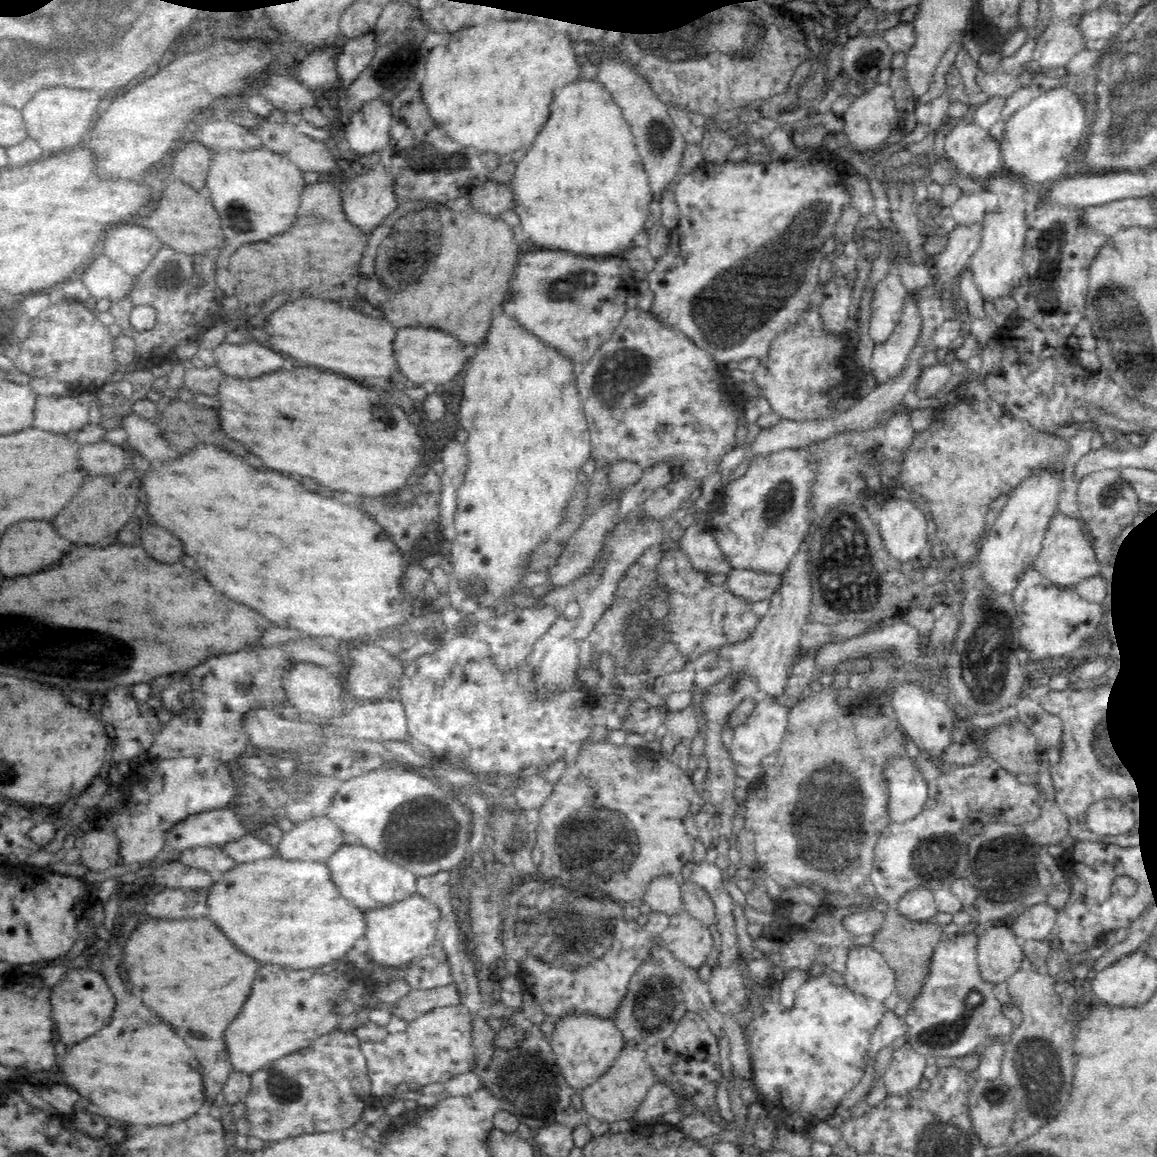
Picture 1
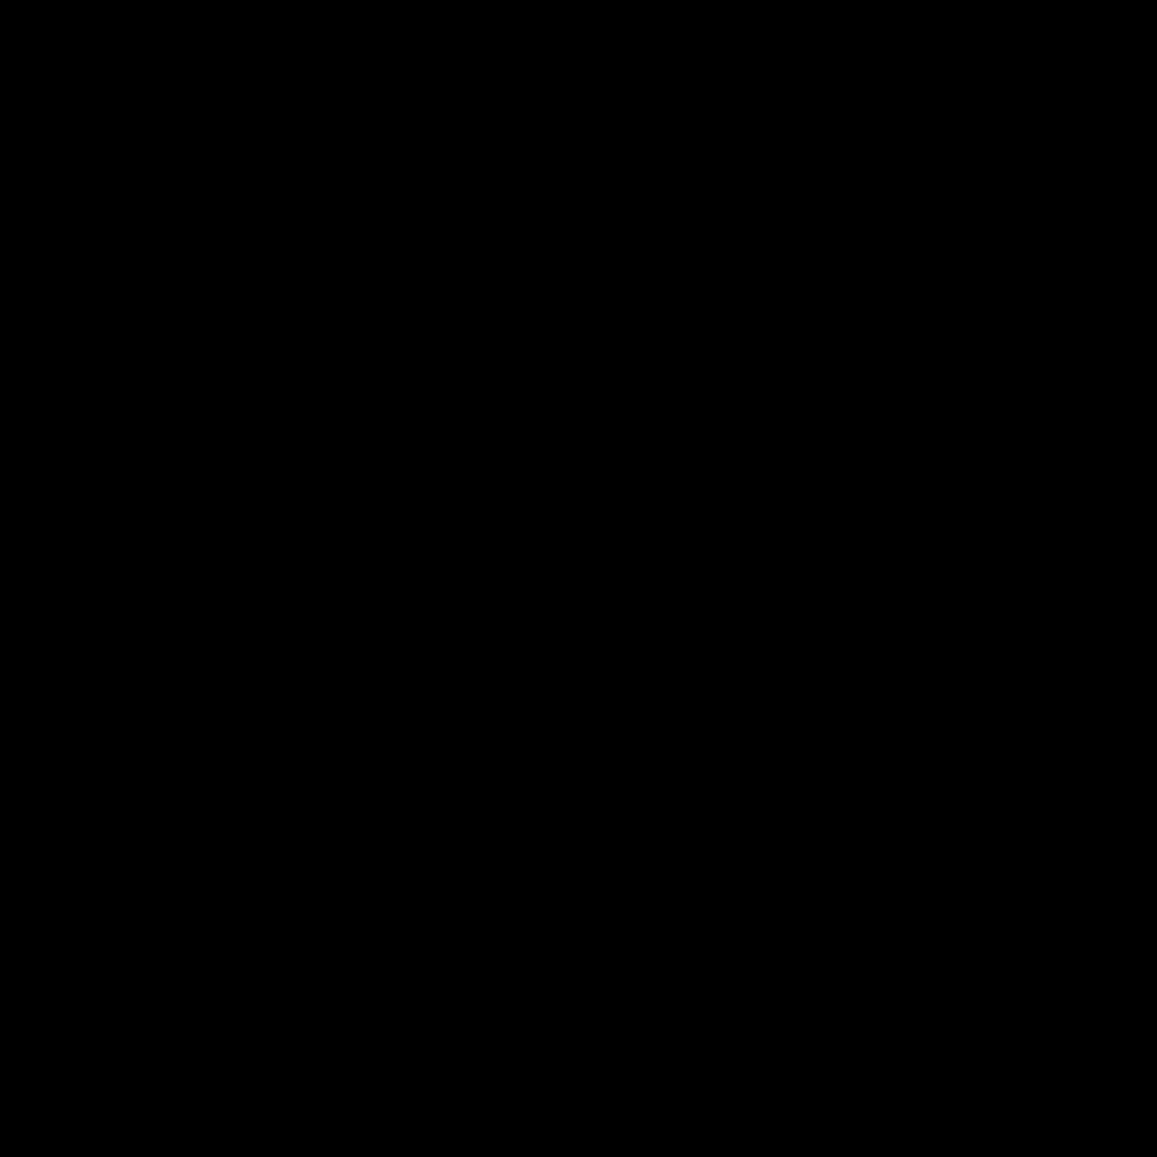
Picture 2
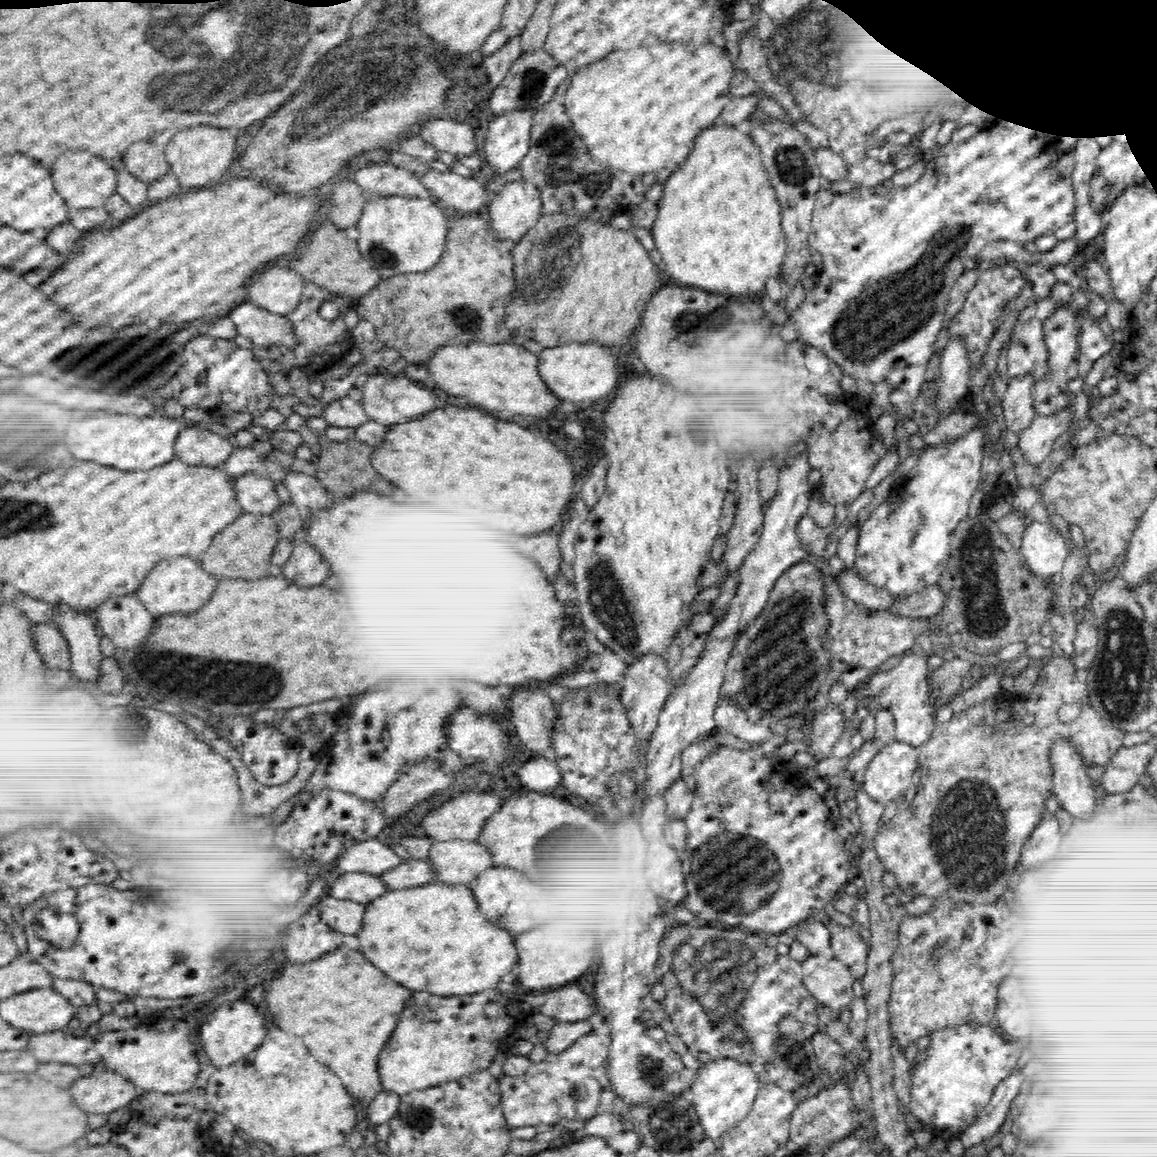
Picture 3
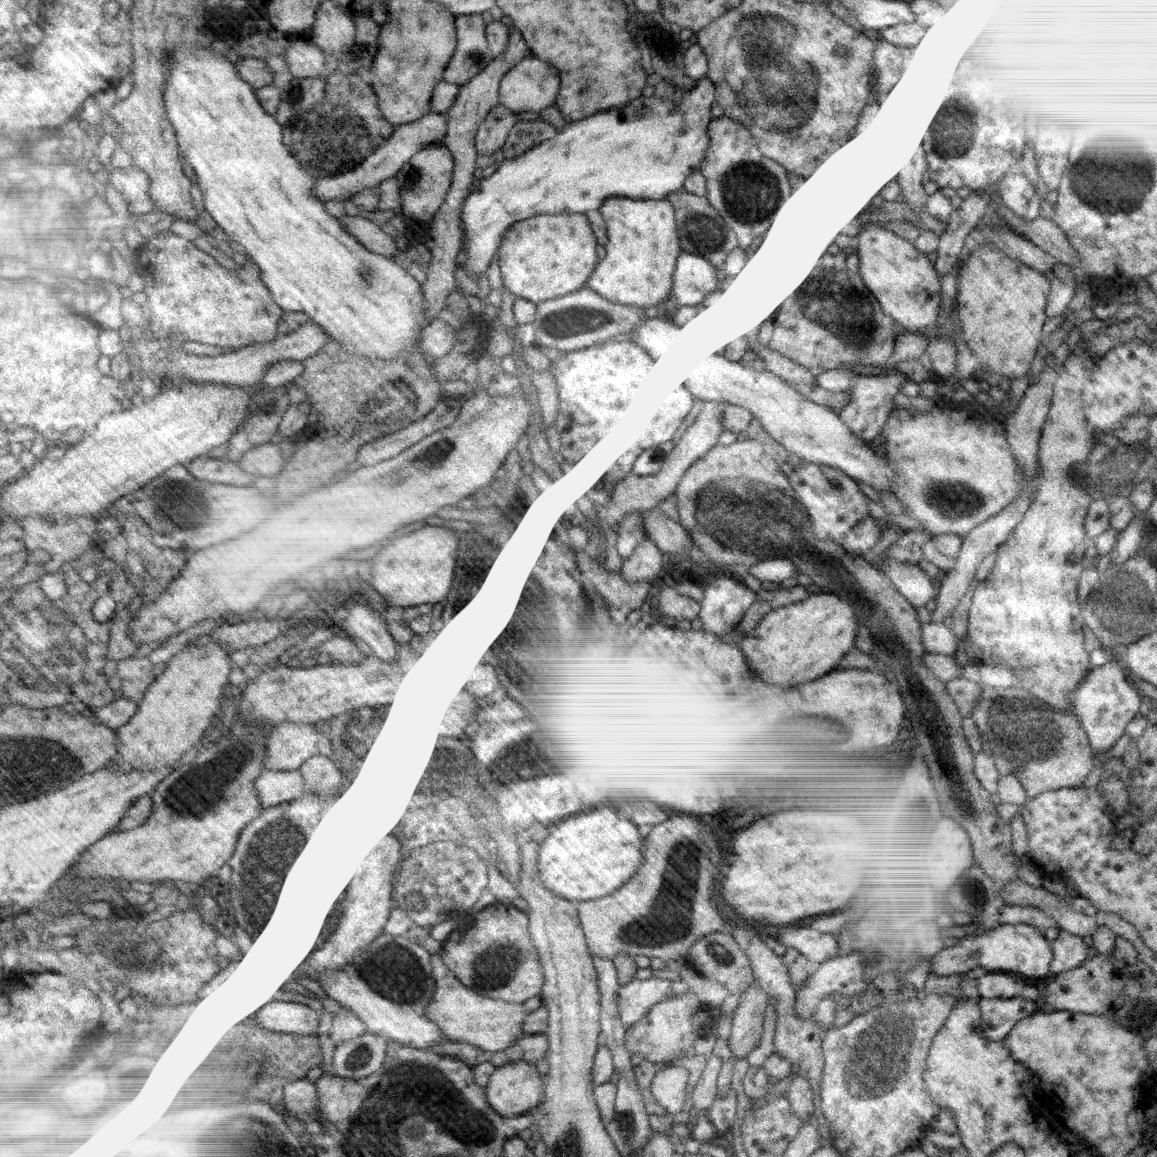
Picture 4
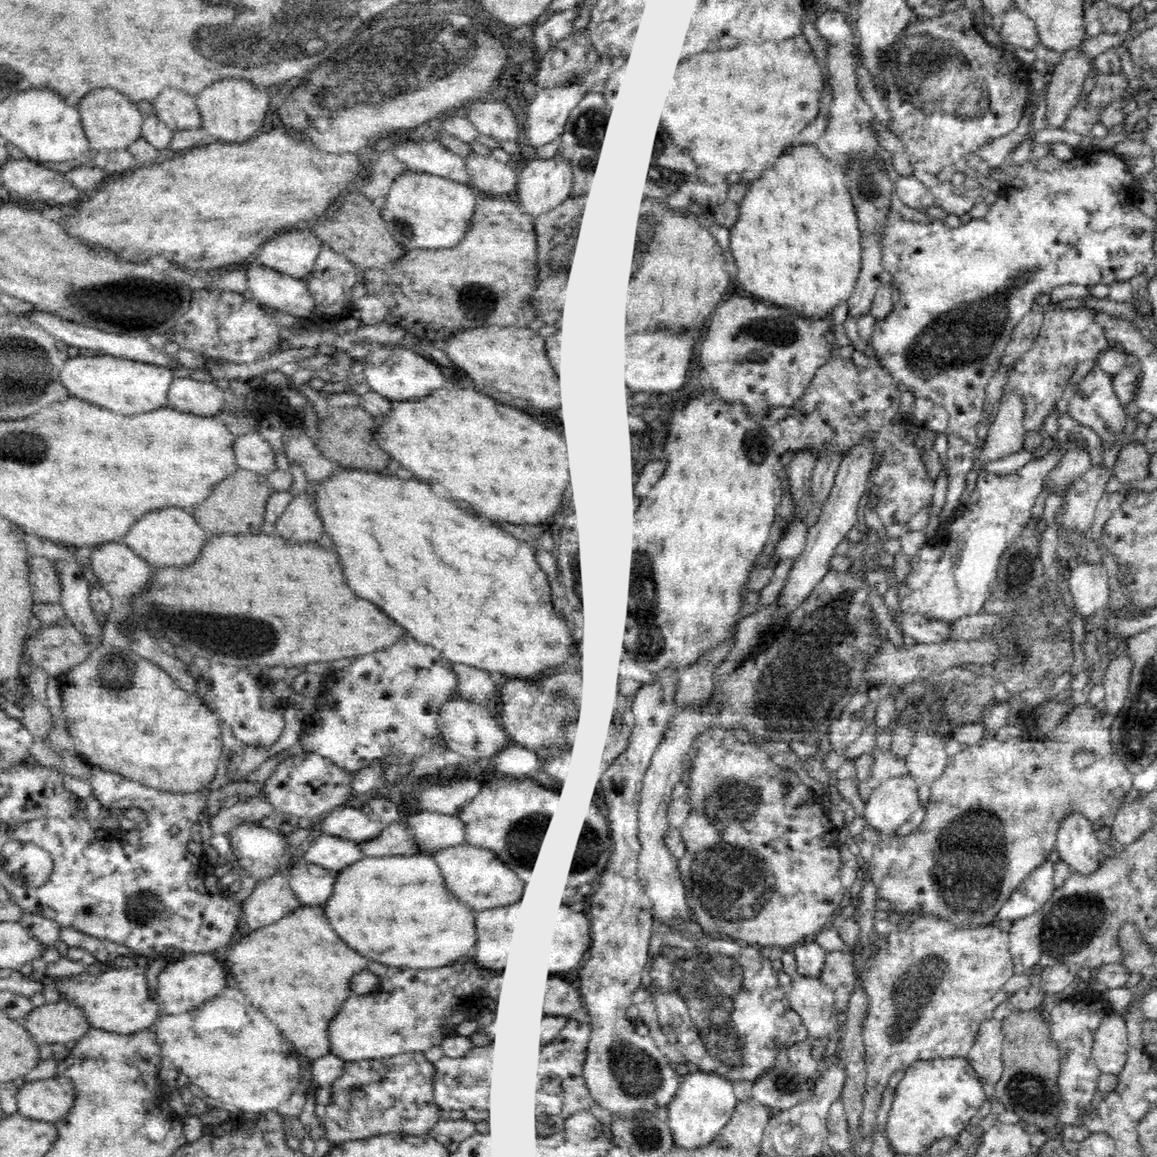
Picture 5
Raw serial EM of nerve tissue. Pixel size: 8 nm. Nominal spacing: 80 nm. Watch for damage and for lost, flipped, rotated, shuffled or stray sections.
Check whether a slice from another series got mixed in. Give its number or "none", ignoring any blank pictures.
4

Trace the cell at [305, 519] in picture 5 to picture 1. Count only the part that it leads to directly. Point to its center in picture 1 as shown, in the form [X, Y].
[158, 542]

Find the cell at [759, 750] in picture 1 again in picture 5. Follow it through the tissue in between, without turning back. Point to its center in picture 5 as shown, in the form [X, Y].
[889, 808]

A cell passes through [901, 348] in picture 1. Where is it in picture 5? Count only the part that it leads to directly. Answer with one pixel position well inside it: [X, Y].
[1077, 462]

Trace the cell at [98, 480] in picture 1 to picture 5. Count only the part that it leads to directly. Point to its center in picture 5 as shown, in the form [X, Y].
[239, 506]

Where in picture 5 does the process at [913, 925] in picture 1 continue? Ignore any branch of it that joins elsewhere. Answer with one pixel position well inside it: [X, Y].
[1029, 1085]

